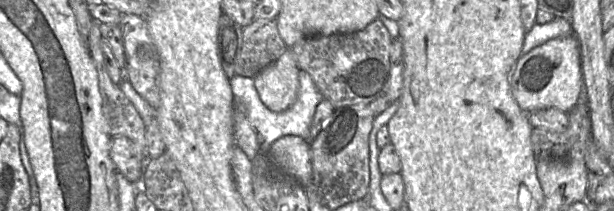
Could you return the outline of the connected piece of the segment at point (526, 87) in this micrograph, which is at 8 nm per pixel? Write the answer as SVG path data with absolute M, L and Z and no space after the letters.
M575 34L549 40L521 55L511 78L513 96L526 113L550 107L567 113L578 103L582 86L581 53Z

